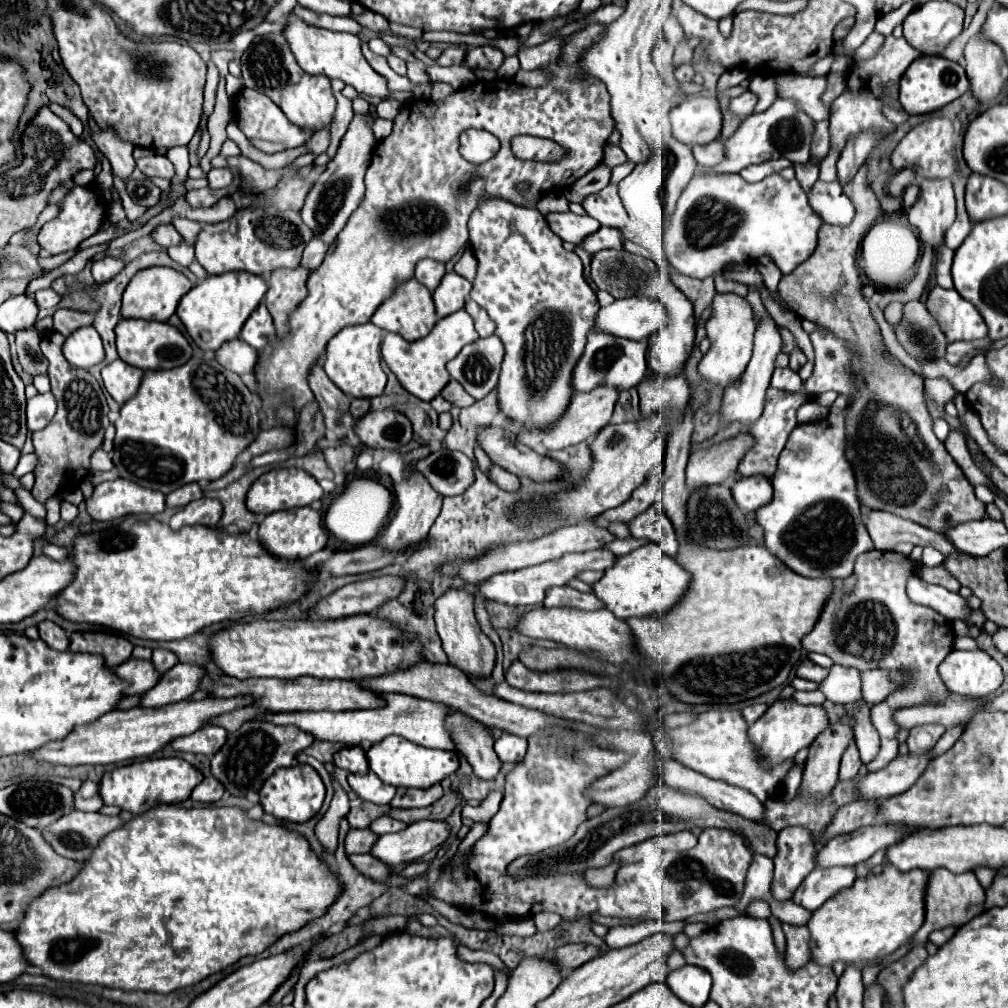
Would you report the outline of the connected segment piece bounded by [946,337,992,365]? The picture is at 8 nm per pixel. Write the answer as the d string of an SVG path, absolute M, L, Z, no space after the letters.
M986 337L986 339L980 339L980 341L970 341L970 343L962 343L962 341L956 341L956 343L950 343L948 345L948 349L946 349L946 361L948 363L952 363L952 365L956 365L960 359L962 359L962 355L966 355L968 351L972 351L974 347L986 347L986 345L990 345L992 341Z

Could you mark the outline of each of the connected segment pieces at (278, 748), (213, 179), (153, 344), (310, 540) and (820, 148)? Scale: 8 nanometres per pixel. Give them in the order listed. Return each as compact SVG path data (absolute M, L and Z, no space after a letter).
M246 721L238 731L230 733L224 747L212 757L210 769L212 775L224 785L230 795L244 797L248 791L260 791L262 783L280 767L292 767L294 757L310 747L314 741L312 735L296 727L278 727L262 721Z
M212 169L208 173L208 187L224 189L232 183L232 179L234 179L234 173L230 169Z
M120 319L116 325L116 349L122 361L138 369L174 369L184 365L192 357L192 347L186 337L170 323L144 321L144 319Z
M300 507L292 511L278 511L266 515L266 519L258 527L258 541L260 545L274 557L286 559L286 561L302 561L310 557L314 551L320 551L326 547L328 533L322 527L322 515L320 511L312 507Z
M828 121L814 123L814 139L812 139L812 157L826 157L830 151L830 137L828 137Z

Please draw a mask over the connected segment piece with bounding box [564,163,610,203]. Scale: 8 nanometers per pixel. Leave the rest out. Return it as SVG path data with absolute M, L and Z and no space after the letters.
M600 163L600 167L592 169L569 187L569 196L568 193L564 194L569 202L582 203L584 197L604 189L608 183L610 183L610 167Z

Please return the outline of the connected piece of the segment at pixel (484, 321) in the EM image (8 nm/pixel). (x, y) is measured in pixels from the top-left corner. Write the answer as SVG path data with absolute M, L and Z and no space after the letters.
M468 299L464 309L466 309L466 311L470 313L470 317L474 319L474 325L476 325L476 331L478 331L480 337L490 337L490 335L494 333L494 321L488 317L488 313L486 313L478 303L474 303L472 299Z

